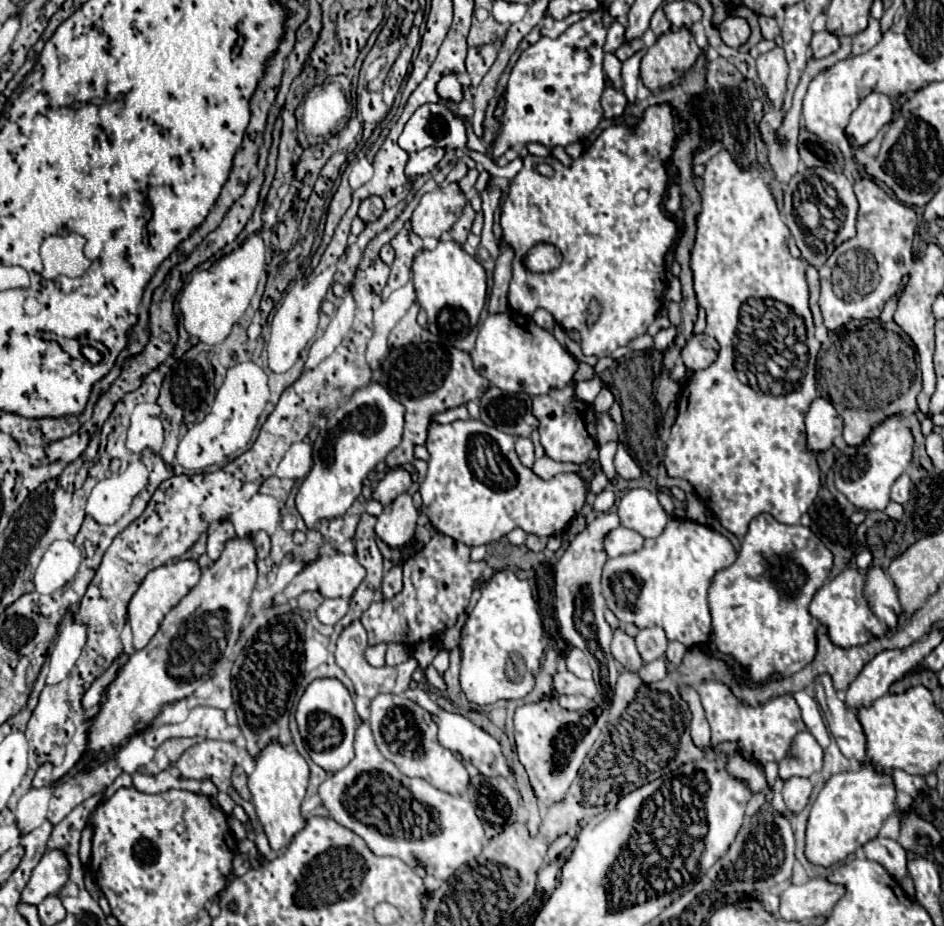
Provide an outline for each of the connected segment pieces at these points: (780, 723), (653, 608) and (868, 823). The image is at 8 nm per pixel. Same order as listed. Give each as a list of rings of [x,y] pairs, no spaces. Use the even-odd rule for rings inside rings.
[[[703,682],[701,684],[701,702],[707,714],[707,720],[711,724],[711,742],[723,742],[723,740],[737,740],[743,746],[743,752],[747,760],[759,762],[779,762],[781,758],[789,756],[791,740],[797,732],[805,730],[805,724],[801,720],[801,710],[791,694],[773,698],[765,702],[763,706],[745,706],[741,704],[729,688],[725,688],[719,682]]]
[[[669,518],[663,534],[645,540],[641,550],[605,562],[601,574],[605,606],[623,624],[631,622],[637,628],[659,626],[665,630],[667,640],[677,640],[687,648],[703,646],[707,654],[721,658],[711,640],[711,616],[705,596],[713,572],[727,568],[735,558],[735,548],[723,534],[687,518]]]
[[[861,768],[859,772],[841,772],[827,780],[823,790],[819,792],[817,800],[811,806],[809,820],[807,820],[807,842],[805,842],[805,856],[815,866],[833,866],[841,860],[845,860],[849,854],[853,854],[859,846],[873,840],[883,822],[895,812],[895,786],[893,778],[887,774],[877,774],[873,768]]]

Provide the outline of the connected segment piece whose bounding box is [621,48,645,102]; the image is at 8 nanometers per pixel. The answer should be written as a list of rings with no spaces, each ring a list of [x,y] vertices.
[[[645,48],[635,52],[629,60],[625,60],[625,66],[621,70],[621,76],[623,76],[623,92],[627,96],[629,102],[635,102],[637,98],[637,86],[639,86],[639,62],[645,54]]]

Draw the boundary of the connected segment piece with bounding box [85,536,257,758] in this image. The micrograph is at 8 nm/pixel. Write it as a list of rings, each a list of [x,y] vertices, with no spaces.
[[[251,536],[231,538],[219,560],[205,568],[201,580],[169,610],[151,642],[143,650],[129,654],[127,662],[117,670],[115,680],[107,686],[105,700],[91,720],[85,748],[91,758],[125,746],[157,718],[163,706],[191,696],[197,690],[197,682],[201,684],[211,678],[229,660],[255,588],[255,560],[257,554]]]

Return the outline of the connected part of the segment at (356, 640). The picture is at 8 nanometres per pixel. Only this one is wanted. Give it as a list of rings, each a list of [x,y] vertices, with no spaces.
[[[359,620],[351,622],[347,628],[343,628],[343,632],[337,638],[337,664],[345,670],[345,674],[351,678],[355,694],[365,696],[365,698],[375,698],[381,692],[391,692],[391,694],[403,694],[409,688],[411,676],[413,672],[419,668],[417,660],[413,656],[409,656],[409,660],[405,660],[399,666],[383,666],[383,668],[373,668],[371,664],[367,664],[365,660],[365,648],[367,648],[367,632]]]

